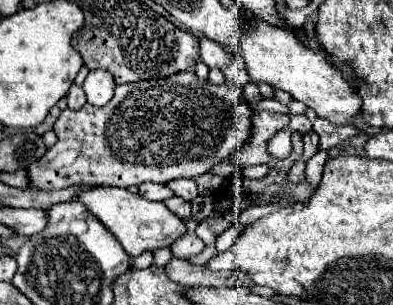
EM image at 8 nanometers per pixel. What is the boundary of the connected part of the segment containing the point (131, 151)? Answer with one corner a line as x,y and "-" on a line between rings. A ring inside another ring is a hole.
190,71
166,79
120,85
116,87
112,101
104,107
84,105
80,111
70,111
70,109
62,111
62,115
54,123
58,143
50,147
42,159
28,165
26,169
28,187
42,191
56,191
72,185
130,187
130,185
140,185
144,181
154,181
154,183
166,183
174,191
174,195
194,201
200,195
196,183
192,179
180,179
180,177
196,177
208,173
212,165
228,159
230,153
240,149
250,135
250,115
252,109
244,99
242,87
228,83
212,85
210,81
200,81

